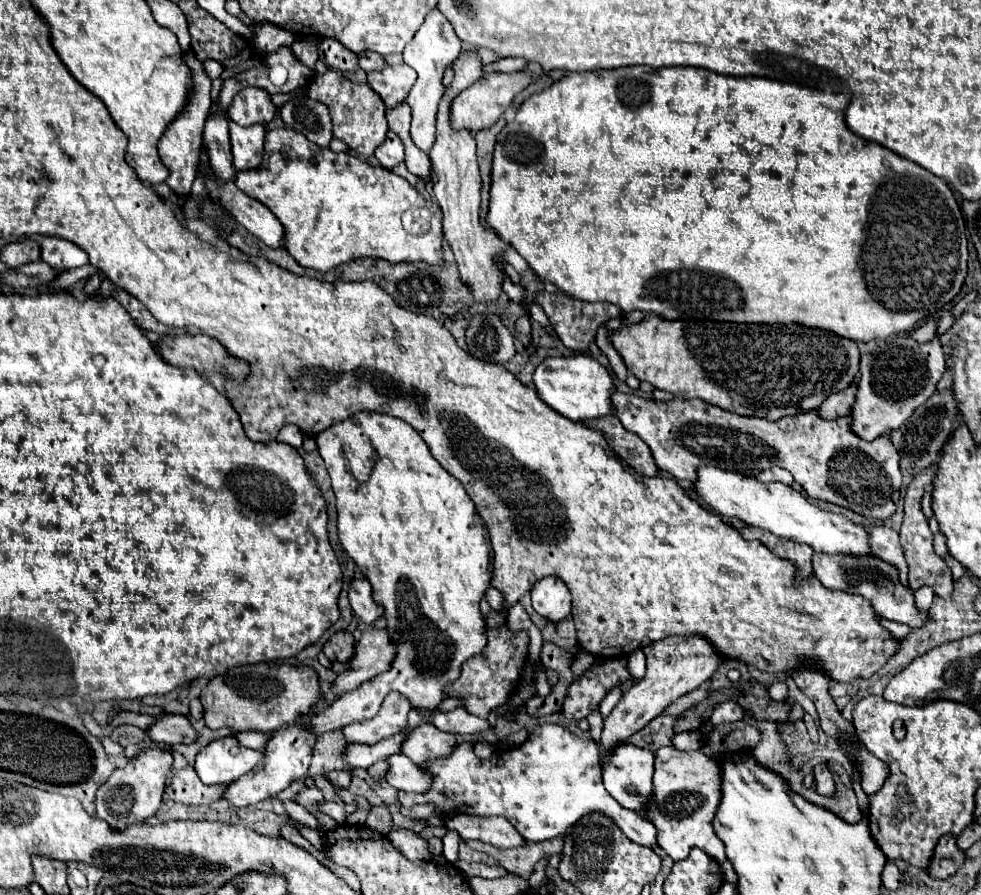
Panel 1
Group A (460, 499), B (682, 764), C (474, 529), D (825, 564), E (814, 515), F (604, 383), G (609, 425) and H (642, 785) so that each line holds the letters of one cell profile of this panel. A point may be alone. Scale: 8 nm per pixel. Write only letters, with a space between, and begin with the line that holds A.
A C
B
D
E
F
G
H

